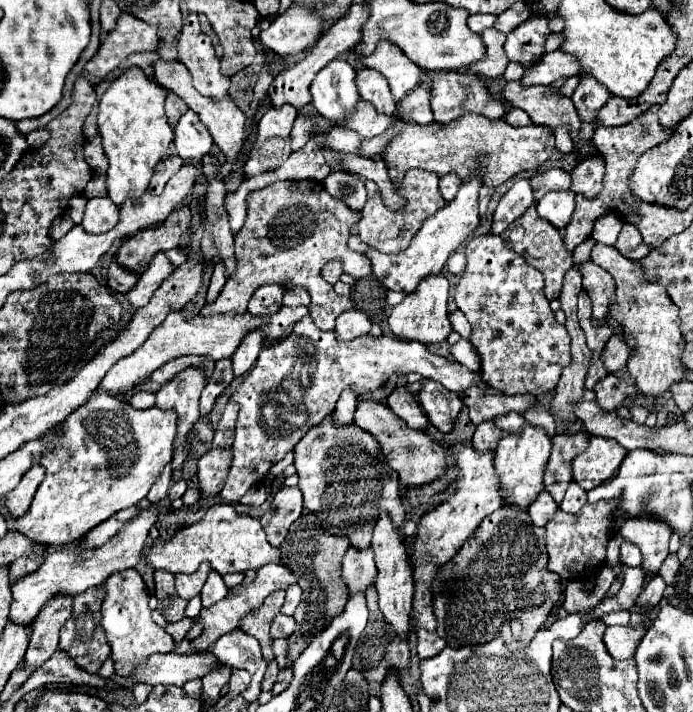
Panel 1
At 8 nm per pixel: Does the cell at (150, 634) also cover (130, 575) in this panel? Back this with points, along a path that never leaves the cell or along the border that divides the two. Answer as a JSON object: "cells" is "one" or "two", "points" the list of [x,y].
{"cells":"one","points":[[141,604]]}

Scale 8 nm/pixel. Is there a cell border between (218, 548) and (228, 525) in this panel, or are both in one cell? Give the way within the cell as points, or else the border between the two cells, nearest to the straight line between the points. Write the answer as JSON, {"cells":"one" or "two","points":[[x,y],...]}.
{"cells":"one","points":[[224,538]]}

